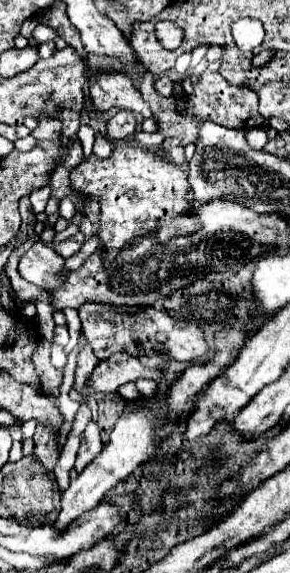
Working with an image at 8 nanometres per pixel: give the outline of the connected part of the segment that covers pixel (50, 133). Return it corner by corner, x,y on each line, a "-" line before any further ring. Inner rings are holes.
39,116
37,118
37,128
31,132
31,136
35,140
55,140
55,136
59,136
61,132
61,122
55,116

